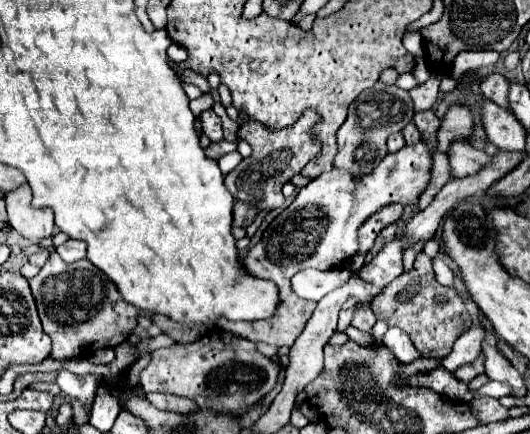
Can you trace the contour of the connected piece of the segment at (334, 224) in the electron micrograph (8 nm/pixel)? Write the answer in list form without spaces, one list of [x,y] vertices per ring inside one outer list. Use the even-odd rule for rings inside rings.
[[[419,140],[413,146],[403,146],[399,152],[387,154],[371,174],[365,174],[361,178],[351,176],[351,172],[347,170],[331,170],[311,180],[299,190],[291,206],[287,206],[267,226],[263,238],[247,252],[243,260],[243,266],[249,274],[257,278],[267,278],[277,284],[281,302],[275,316],[257,322],[219,320],[219,326],[255,342],[291,346],[299,332],[303,332],[307,320],[311,318],[311,312],[315,310],[313,302],[299,298],[291,290],[293,274],[307,266],[325,266],[325,270],[343,266],[351,256],[359,252],[357,230],[361,228],[361,224],[387,204],[403,202],[415,206],[419,202],[419,196],[431,182],[431,168],[433,148],[425,140]]]

